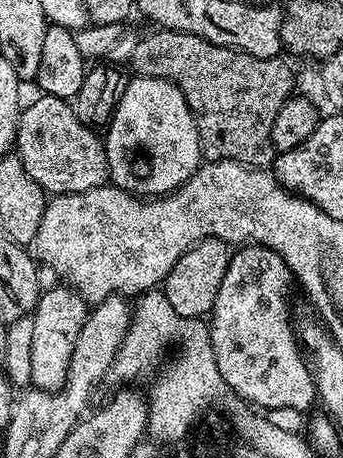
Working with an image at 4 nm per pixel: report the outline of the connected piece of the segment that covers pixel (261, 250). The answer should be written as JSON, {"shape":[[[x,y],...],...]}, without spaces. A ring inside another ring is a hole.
{"shape":[[[244,244],[232,252],[225,279],[221,279],[217,299],[209,314],[213,356],[217,359],[217,371],[221,371],[224,386],[230,392],[232,389],[240,402],[260,410],[307,409],[317,401],[314,372],[309,368],[308,358],[301,348],[296,326],[291,326],[291,305],[287,302],[291,297],[291,285],[291,268],[281,255],[277,255],[277,251],[264,245]]]}

